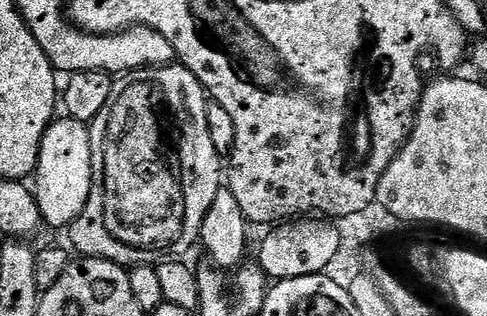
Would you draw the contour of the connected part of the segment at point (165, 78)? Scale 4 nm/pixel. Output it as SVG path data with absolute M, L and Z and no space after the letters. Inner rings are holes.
M182 65L141 67L139 71L129 71L113 82L110 101L106 101L102 113L98 113L98 117L92 119L88 128L92 138L92 188L86 207L66 231L69 241L72 242L73 252L80 251L76 253L93 259L108 259L111 263L119 263L121 267L128 269L133 265L155 264L167 255L184 257L192 246L197 246L204 214L214 203L214 197L222 190L222 167L220 171L222 156L214 149L214 141L210 141L210 125L206 125L206 109L209 102L209 96L198 81L198 77L194 77L194 73L190 73L190 69ZM123 139L148 139L148 147L144 143L120 143Z

